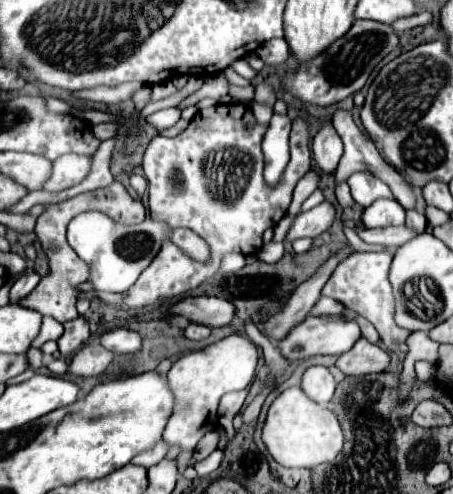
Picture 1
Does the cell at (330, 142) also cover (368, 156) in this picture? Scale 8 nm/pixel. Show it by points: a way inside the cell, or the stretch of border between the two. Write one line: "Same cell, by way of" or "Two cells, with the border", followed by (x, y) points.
Two cells, with the border (331, 123), (334, 126), (336, 133), (340, 136), (340, 139), (342, 139), (343, 143), (343, 155), (340, 159), (336, 172), (333, 174)

